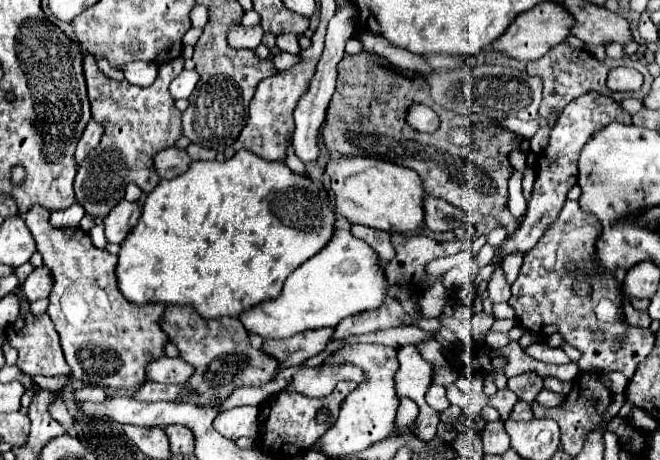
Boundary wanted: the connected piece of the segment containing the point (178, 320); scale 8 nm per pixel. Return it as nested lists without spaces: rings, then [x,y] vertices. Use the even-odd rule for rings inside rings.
[[[167,305],[161,317],[161,329],[179,349],[179,357],[195,369],[185,383],[189,395],[183,397],[181,403],[219,407],[219,401],[227,399],[237,387],[261,387],[277,375],[279,361],[275,357],[269,357],[265,351],[251,347],[247,331],[239,319],[221,317],[215,321],[203,321],[187,307]]]

